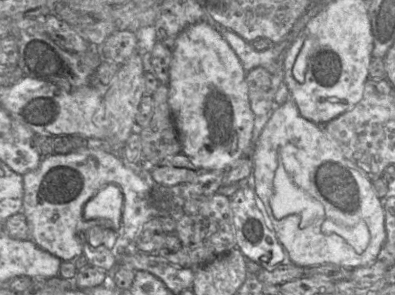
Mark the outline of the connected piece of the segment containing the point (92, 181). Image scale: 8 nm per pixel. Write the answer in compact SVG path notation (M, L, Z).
M87 147L83 150L73 150L68 154L53 153L44 156L36 169L26 172L22 177L24 196L21 212L26 217L30 230L30 239L38 247L62 261L69 262L72 258L83 254L81 235L86 236L82 231L84 207L100 190L109 184L119 186L124 197L122 216L116 231L116 242L111 251L116 258L117 264L120 262L121 257L135 245L135 239L143 225L155 217L155 206L151 198L151 175L150 177L141 177L130 168L130 165L126 161L122 161L114 151L97 147Z

